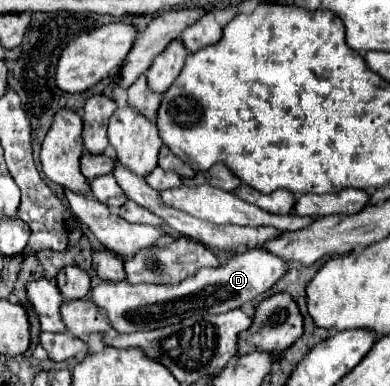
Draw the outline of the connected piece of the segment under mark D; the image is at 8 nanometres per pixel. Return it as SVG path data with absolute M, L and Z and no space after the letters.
M247 250L235 254L225 264L217 268L203 268L195 272L195 276L187 276L179 284L129 284L129 282L101 282L91 290L93 302L107 310L111 324L117 332L139 332L139 330L153 330L165 328L187 316L209 312L209 314L223 314L235 308L241 308L255 300L259 294L267 292L283 274L287 272L287 264L271 256L269 252Z

